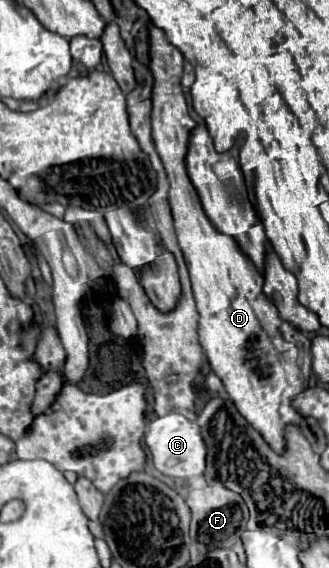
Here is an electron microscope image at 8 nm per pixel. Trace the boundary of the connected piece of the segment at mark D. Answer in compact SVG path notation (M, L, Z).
M154 24L148 26L148 38L150 38L150 72L154 76L154 86L152 86L152 140L154 146L162 158L162 164L168 174L170 182L170 192L168 192L168 202L170 210L174 216L174 228L178 236L178 246L184 254L190 282L192 282L192 292L194 300L198 306L200 314L200 326L198 326L198 336L200 344L204 348L204 354L214 370L224 382L224 388L232 402L236 404L238 412L262 434L262 438L272 446L272 450L282 452L284 450L284 426L290 422L302 422L302 416L292 408L292 398L308 388L308 378L312 372L312 352L310 352L310 340L298 332L290 322L282 320L276 306L262 294L262 284L264 276L256 270L256 266L240 252L238 244L234 238L220 234L210 220L206 218L202 204L198 200L198 194L194 186L188 180L184 158L186 158L186 148L188 148L188 138L190 130L196 126L196 122L188 114L188 104L180 86L182 78L182 66L184 58L182 52L172 46L166 38L166 34L156 28Z

